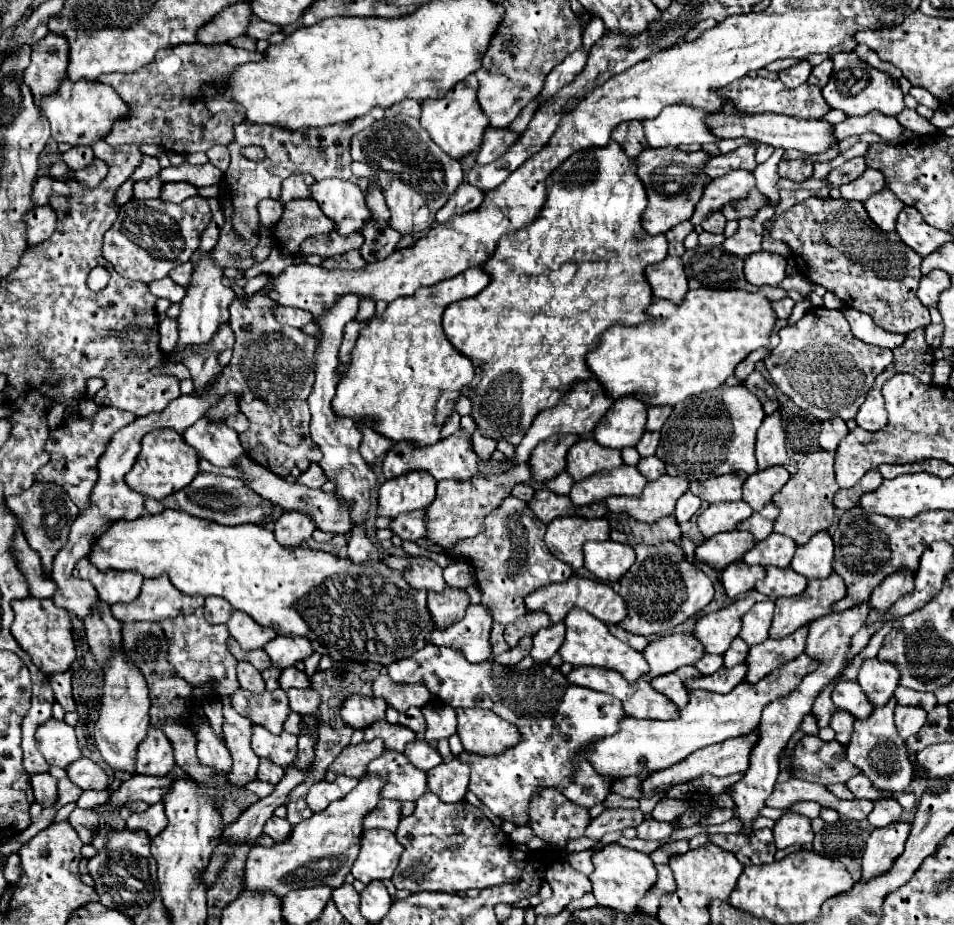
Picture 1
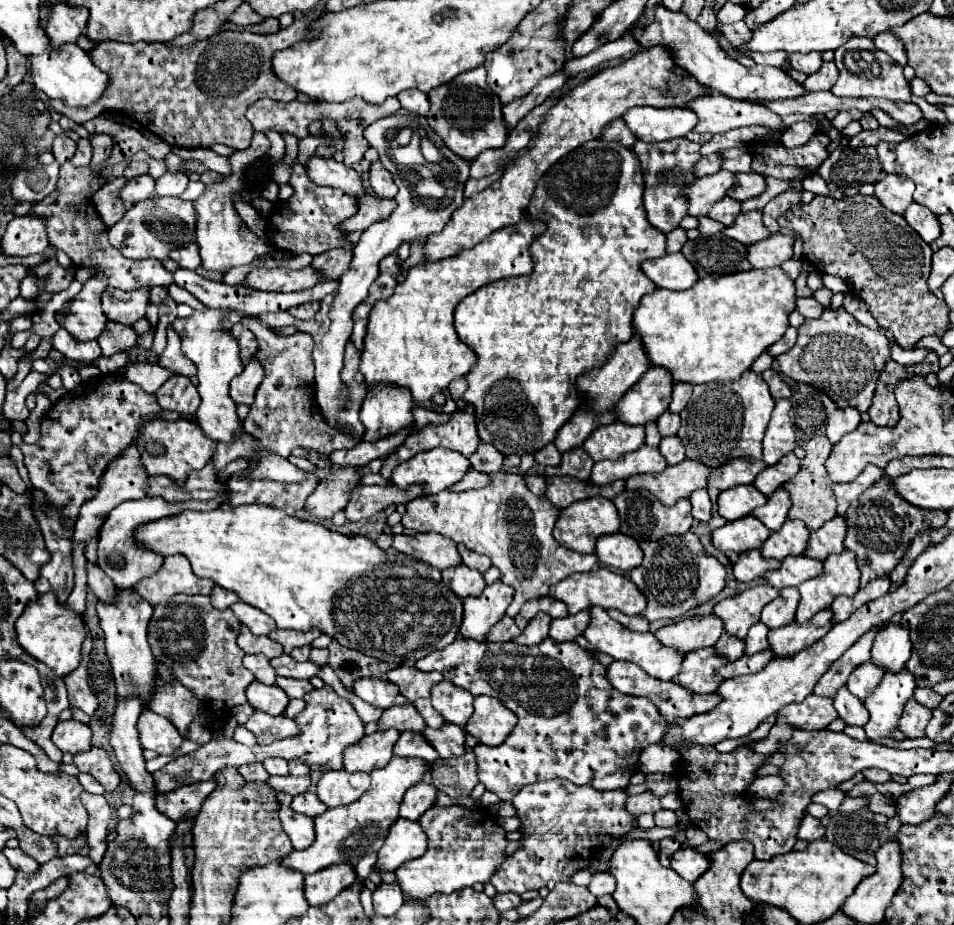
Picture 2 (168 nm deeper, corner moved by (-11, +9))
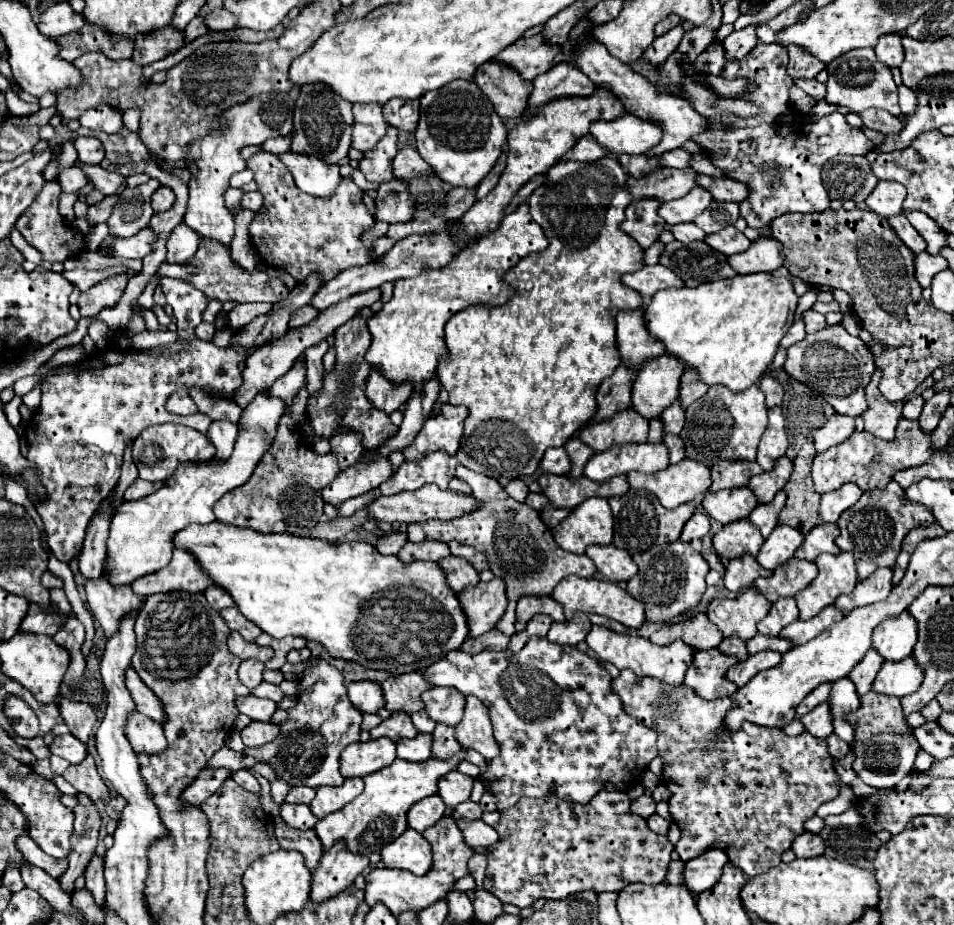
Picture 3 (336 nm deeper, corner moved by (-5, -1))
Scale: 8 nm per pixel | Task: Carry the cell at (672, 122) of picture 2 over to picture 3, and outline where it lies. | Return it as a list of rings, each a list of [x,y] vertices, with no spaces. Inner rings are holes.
[[[628,112],[622,114],[618,120],[594,122],[590,126],[590,134],[612,156],[644,154],[662,138],[662,130],[656,124],[646,122]]]

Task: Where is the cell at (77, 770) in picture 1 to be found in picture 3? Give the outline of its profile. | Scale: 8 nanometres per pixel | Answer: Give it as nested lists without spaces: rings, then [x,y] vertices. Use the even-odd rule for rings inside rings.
[[[88,754],[80,764],[76,766],[68,766],[66,772],[62,774],[78,792],[86,794],[92,802],[98,802],[98,800],[104,800],[108,798],[108,786],[104,784],[104,780],[100,778],[98,770],[96,770],[96,764],[94,764],[94,758]]]

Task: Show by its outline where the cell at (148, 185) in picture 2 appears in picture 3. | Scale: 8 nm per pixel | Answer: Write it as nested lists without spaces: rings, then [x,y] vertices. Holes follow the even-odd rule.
[[[106,196],[102,202],[90,206],[90,208],[88,208],[88,214],[86,214],[86,222],[88,222],[90,226],[94,226],[94,224],[98,224],[98,222],[106,222],[116,202],[118,202],[118,196]]]

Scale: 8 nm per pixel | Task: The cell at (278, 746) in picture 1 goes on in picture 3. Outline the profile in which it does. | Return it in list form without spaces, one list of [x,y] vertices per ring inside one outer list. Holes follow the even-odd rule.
[[[250,722],[242,732],[244,746],[262,746],[266,742],[272,742],[278,736],[278,726],[272,722]]]

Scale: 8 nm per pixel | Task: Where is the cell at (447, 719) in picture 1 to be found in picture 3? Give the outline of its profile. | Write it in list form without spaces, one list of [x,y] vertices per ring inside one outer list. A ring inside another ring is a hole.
[[[430,688],[422,694],[426,712],[434,722],[456,726],[464,714],[464,696],[456,688]]]

